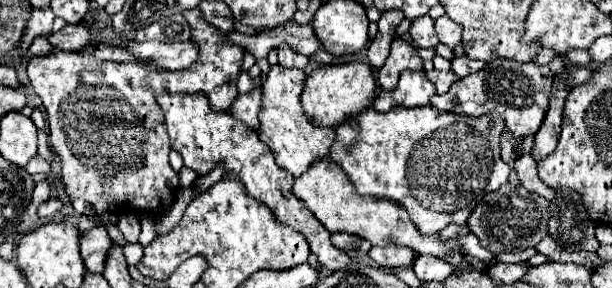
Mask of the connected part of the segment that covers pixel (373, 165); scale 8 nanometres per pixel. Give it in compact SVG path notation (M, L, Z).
M366 107L362 113L350 117L346 123L340 123L334 131L334 143L330 147L330 157L344 169L358 195L392 199L400 203L412 223L422 231L422 235L432 235L444 229L450 223L464 225L476 203L490 191L498 189L508 181L510 167L500 159L498 135L502 133L504 123L500 119L468 117L458 113L438 111L436 107L394 107L388 113L378 113L374 107Z

